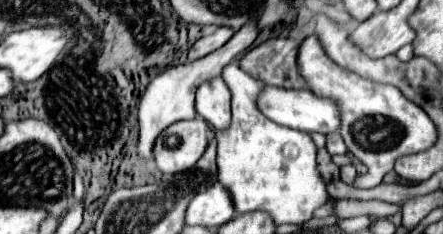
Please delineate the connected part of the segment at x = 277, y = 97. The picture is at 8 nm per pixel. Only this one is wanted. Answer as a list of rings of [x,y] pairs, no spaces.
[[[264,87],[264,91],[260,93],[260,99],[258,99],[258,107],[264,117],[268,117],[284,127],[306,131],[306,133],[318,131],[318,133],[328,135],[328,133],[338,131],[338,127],[340,127],[338,107],[330,99],[320,99],[320,97],[312,95],[312,91],[308,91],[308,89],[292,91],[292,89],[280,89],[280,87]]]

